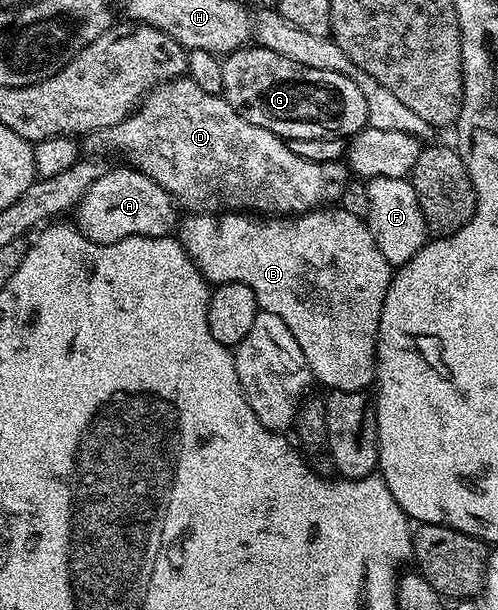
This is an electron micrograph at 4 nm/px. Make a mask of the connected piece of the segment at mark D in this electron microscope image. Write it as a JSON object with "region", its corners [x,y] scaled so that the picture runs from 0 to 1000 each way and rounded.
{"region":[[[378,125],[351,128],[343,134],[331,134],[323,141],[311,143],[299,159],[273,175],[271,184],[253,187],[241,200],[233,200],[217,211],[189,213],[185,220],[177,221],[175,233],[179,233],[179,239],[187,246],[213,246],[219,252],[227,252],[237,246],[251,257],[245,261],[257,270],[283,279],[303,295],[311,295],[311,302],[319,302],[331,310],[349,331],[361,334],[369,343],[373,338],[373,346],[380,348],[410,348],[416,351],[514,348],[524,354],[594,354],[639,343],[647,336],[645,323],[653,318],[653,285],[645,280],[651,279],[647,267],[608,262],[608,256],[594,252],[586,238],[574,228],[564,226],[558,220],[536,216],[536,210],[520,210],[520,203],[504,203],[504,197],[496,197],[472,177],[464,177],[464,170],[450,157],[408,149]]]}

